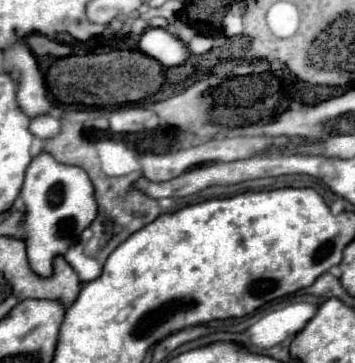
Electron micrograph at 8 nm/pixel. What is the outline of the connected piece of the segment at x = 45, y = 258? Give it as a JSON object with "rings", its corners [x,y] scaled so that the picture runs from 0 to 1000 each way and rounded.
{"rings":[[[113,419],[90,435],[73,468],[73,496],[56,529],[73,567],[68,595],[68,661],[79,678],[79,716],[101,755],[141,760],[146,716],[203,683],[231,634],[270,601],[265,518],[248,479],[214,457],[163,452],[135,419]]]}

